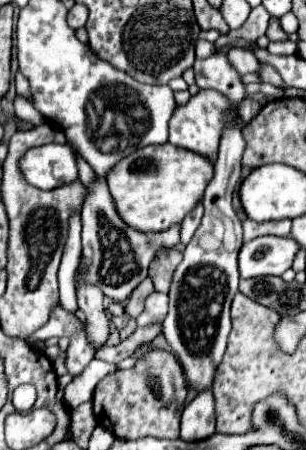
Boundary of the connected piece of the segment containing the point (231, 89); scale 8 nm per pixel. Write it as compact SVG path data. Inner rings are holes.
M215 51L213 55L205 59L197 59L195 65L195 81L199 89L215 89L223 93L223 97L235 107L247 97L245 83L237 69L229 63L227 55L221 51Z

